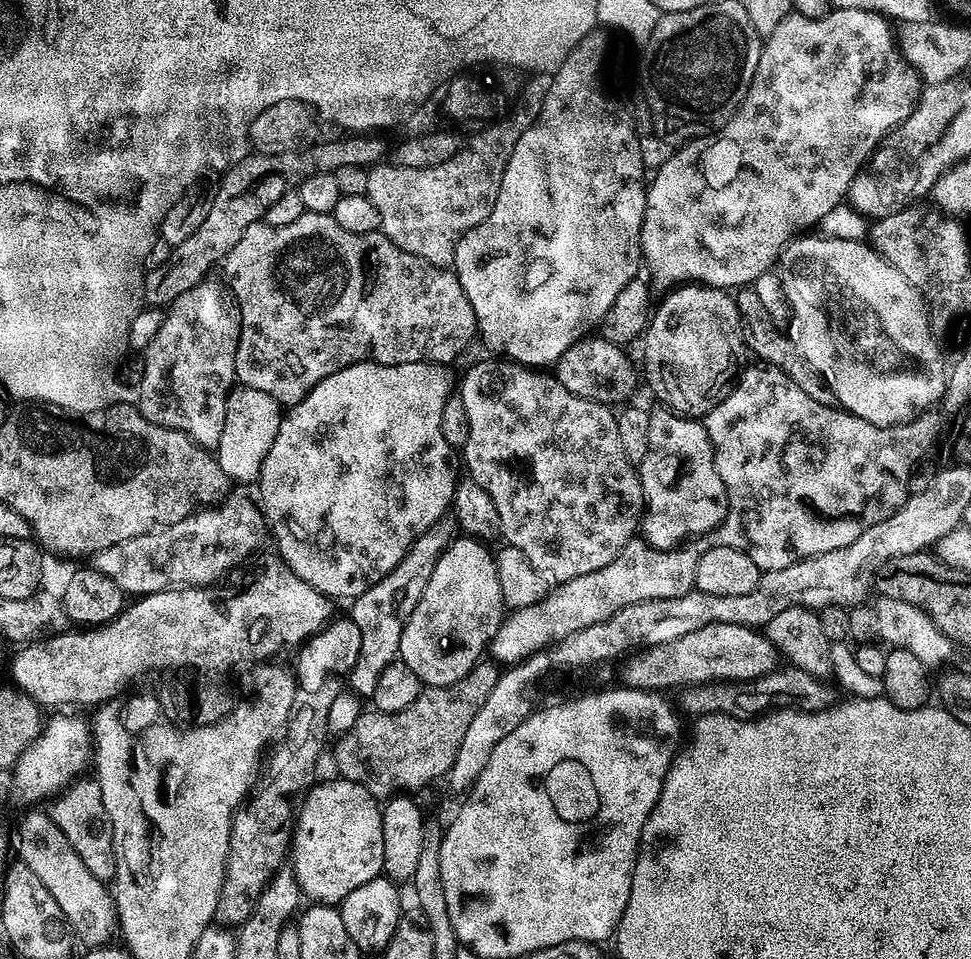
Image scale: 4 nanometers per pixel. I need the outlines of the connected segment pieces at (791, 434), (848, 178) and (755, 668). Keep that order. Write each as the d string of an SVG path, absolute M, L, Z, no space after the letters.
M771 366L756 367L760 368L745 367L739 373L731 391L721 399L719 404L713 406L702 420L712 443L712 461L718 470L718 478L722 478L728 491L728 517L721 522L719 528L715 529L714 534L707 537L709 540L706 540L706 544L710 548L719 544L734 546L738 550L750 554L750 558L754 558L761 573L766 573L770 570L782 570L782 566L790 566L794 562L818 554L826 554L830 550L838 550L842 546L850 546L850 542L854 542L854 538L858 538L858 534L870 530L870 526L878 526L878 522L886 522L886 518L890 518L890 514L894 514L908 501L910 495L908 483L911 480L913 483L914 473L921 463L919 460L935 446L936 439L940 436L940 416L936 413L938 411L929 410L922 413L921 416L914 417L907 424L895 424L889 428L874 426L870 422L844 411L839 406L832 407L814 401L810 398L810 394L806 394L806 390L802 390L802 386L793 382L791 376L782 369Z
M835 9L829 10L822 18L817 20L811 20L805 16L797 16L795 14L788 14L780 19L778 24L774 26L774 30L767 36L763 41L760 57L758 58L758 66L754 70L754 78L750 82L750 86L746 90L743 102L740 103L740 107L736 109L736 113L730 117L726 123L720 128L720 131L707 136L697 136L695 140L689 140L683 146L677 147L672 153L670 162L666 162L661 168L655 169L653 178L651 177L650 183L647 185L646 191L648 197L646 198L646 210L644 211L644 221L640 227L640 250L642 253L643 263L652 271L650 280L653 285L656 284L663 290L671 289L673 286L683 286L689 282L695 282L697 284L707 284L709 288L722 288L725 290L739 290L745 286L752 286L757 278L766 274L767 272L773 271L774 265L779 261L780 253L784 251L784 247L796 239L797 236L807 233L815 226L819 220L824 220L836 207L839 206L840 200L842 201L848 195L848 187L852 184L852 179L856 177L859 172L865 167L866 161L871 157L872 153L876 151L878 145L893 131L892 128L895 126L903 125L904 121L907 120L908 116L915 108L918 107L918 101L920 93L922 91L922 79L919 73L904 60L903 54L897 47L897 39L894 37L893 29L888 29L889 21L884 16L876 12L867 12L866 10L860 9Z
M708 623L673 642L641 649L627 660L621 680L625 687L660 692L664 690L662 688L680 688L717 680L755 680L775 669L778 653L767 635L753 628L732 623Z

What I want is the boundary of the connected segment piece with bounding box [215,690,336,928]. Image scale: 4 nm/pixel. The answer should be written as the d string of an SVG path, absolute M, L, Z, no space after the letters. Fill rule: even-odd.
M332 690L314 693L314 698L308 700L304 708L300 708L296 720L308 720L308 724L299 724L299 736L292 740L292 744L288 744L288 752L275 749L272 756L272 781L256 797L253 795L247 803L237 808L236 815L232 818L223 888L219 892L215 908L217 925L236 928L247 921L256 908L262 890L277 875L283 860L285 863L294 827L294 802L299 801L317 779L316 763L324 748L324 736L329 735L327 708L333 702L335 694ZM302 728L308 728L308 732L302 732Z

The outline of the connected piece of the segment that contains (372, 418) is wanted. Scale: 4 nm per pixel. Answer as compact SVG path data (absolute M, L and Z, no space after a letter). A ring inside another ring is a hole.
M426 360L406 362L405 364L377 364L375 362L351 364L322 378L322 382L318 382L318 386L311 388L306 394L306 398L291 405L283 413L278 438L274 438L274 446L270 446L270 454L266 454L260 467L258 481L260 496L258 495L258 500L262 505L267 527L270 529L271 539L272 536L276 539L277 549L275 548L275 551L280 559L288 563L290 570L294 570L294 574L298 574L298 578L302 578L302 582L314 586L323 596L329 598L337 598L336 596L359 597L384 576L390 574L402 562L415 540L422 533L430 530L451 509L458 475L456 476L455 470L452 469L454 449L446 442L446 438L442 438L442 406L446 406L448 397L454 392L454 380L452 384L452 376L448 371L449 369L445 365L434 364ZM292 527L295 528L296 536L302 544L292 544ZM308 530L312 530L316 534L316 538L320 540L320 544L324 544L328 550L322 550L320 544L314 542L314 538L310 538Z

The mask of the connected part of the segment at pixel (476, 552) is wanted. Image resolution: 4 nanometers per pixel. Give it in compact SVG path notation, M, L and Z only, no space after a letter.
M456 538L447 549L438 558L437 565L434 566L433 573L430 574L429 580L426 582L426 588L422 592L421 598L418 599L418 604L414 606L413 613L410 614L409 620L405 623L405 628L402 630L401 644L399 650L399 659L406 666L410 666L410 670L414 670L416 677L420 679L421 685L431 686L434 688L445 688L454 682L458 682L462 678L466 678L466 674L470 674L470 670L475 664L481 663L483 654L491 645L494 634L500 629L500 624L506 615L506 605L502 598L502 588L498 586L498 570L496 569L496 557L490 551L487 543L473 540L471 538Z

